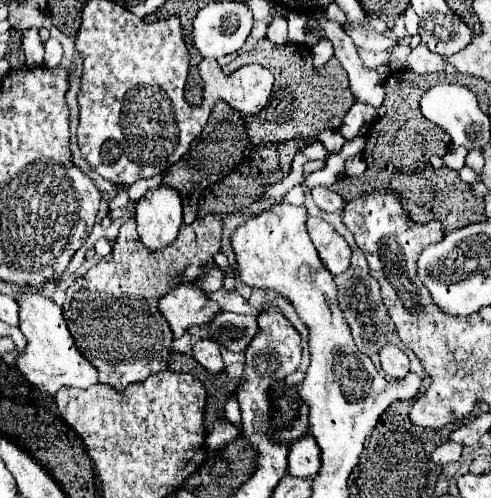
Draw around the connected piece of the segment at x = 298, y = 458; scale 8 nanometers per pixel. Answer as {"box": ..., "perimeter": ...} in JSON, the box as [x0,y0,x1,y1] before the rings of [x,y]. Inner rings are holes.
{"box":[289,434,321,478],"perimeter":[[[313,434],[297,438],[289,448],[289,474],[299,478],[315,476],[321,468],[321,448]]]}

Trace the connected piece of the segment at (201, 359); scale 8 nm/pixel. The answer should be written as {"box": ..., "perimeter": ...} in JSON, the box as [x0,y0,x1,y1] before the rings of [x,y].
{"box":[193,340,223,374],"perimeter":[[[199,340],[193,346],[193,356],[201,366],[205,366],[213,374],[223,370],[223,358],[221,358],[217,342],[213,342],[213,340]]]}

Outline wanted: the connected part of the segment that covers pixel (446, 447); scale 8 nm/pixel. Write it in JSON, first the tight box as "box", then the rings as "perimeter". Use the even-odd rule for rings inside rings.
{"box":[435,440,461,464],"perimeter":[[[449,440],[449,442],[441,444],[439,450],[435,450],[435,452],[437,452],[441,464],[451,464],[451,462],[457,462],[457,460],[459,460],[459,456],[461,456],[461,446]]]}

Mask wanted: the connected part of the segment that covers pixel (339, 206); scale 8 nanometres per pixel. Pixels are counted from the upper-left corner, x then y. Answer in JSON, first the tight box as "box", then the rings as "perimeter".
{"box":[311,186,347,212],"perimeter":[[[315,186],[311,190],[311,198],[325,212],[343,212],[347,206],[345,198],[341,198],[337,192],[333,192],[331,188],[325,188],[325,186]]]}

